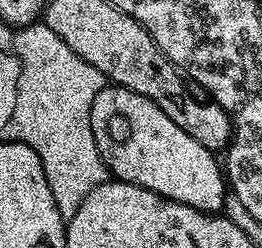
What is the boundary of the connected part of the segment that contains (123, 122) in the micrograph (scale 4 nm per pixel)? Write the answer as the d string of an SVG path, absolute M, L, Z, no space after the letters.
M104 84L91 104L91 130L97 143L97 151L107 164L108 174L116 181L133 183L137 187L145 187L165 199L173 199L177 203L185 203L202 213L218 214L227 204L229 186L225 180L224 170L212 150L201 147L193 135L185 135L157 103L145 99L145 95L137 95L137 91L129 91L120 85Z

